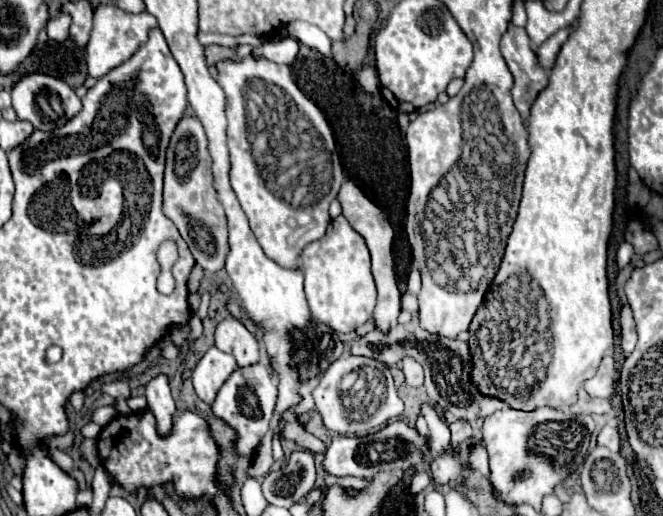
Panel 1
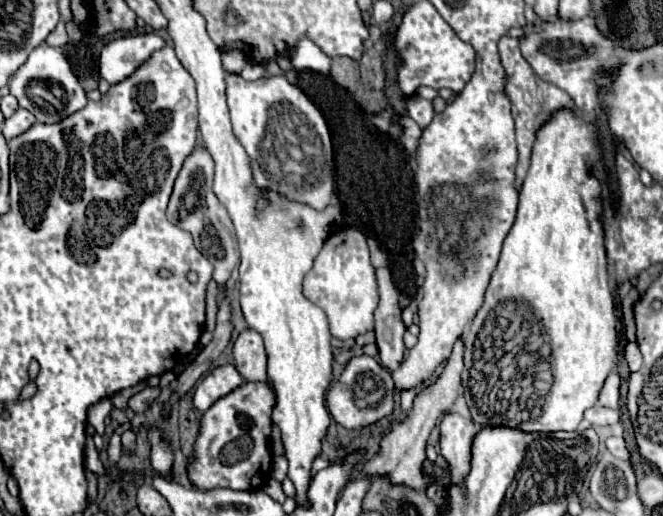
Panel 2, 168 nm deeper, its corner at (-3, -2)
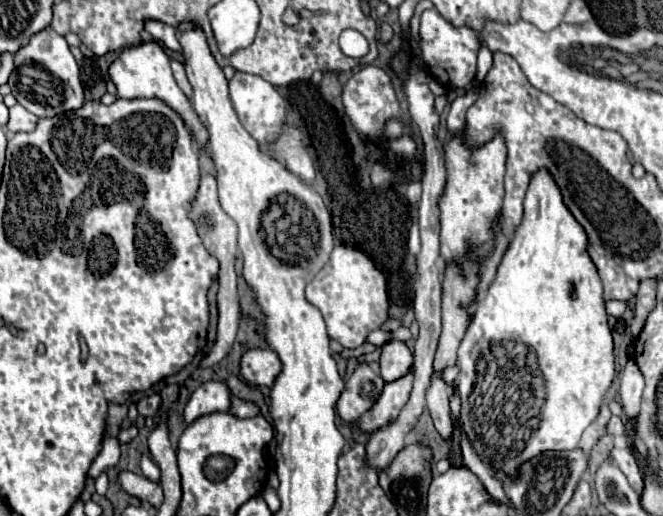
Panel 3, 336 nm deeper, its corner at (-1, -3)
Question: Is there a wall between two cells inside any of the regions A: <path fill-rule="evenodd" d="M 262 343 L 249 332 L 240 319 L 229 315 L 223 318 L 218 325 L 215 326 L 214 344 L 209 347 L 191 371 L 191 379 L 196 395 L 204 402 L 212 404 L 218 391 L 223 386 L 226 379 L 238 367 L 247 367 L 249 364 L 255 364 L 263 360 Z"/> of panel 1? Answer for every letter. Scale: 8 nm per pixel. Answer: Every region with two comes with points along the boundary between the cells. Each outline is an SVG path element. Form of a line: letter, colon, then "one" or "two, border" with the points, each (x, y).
A: two, border (214, 344), (221, 351), (229, 354), (238, 366)

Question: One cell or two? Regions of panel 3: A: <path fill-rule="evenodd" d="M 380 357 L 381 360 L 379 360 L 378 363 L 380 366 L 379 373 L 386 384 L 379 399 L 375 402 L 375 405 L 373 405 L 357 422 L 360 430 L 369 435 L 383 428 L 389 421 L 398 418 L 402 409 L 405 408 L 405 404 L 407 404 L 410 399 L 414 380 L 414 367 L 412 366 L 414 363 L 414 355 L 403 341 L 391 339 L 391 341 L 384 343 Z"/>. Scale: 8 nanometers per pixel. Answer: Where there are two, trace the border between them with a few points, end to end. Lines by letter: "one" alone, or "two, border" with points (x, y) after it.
A: two, border (412, 366), (397, 378), (386, 382)

